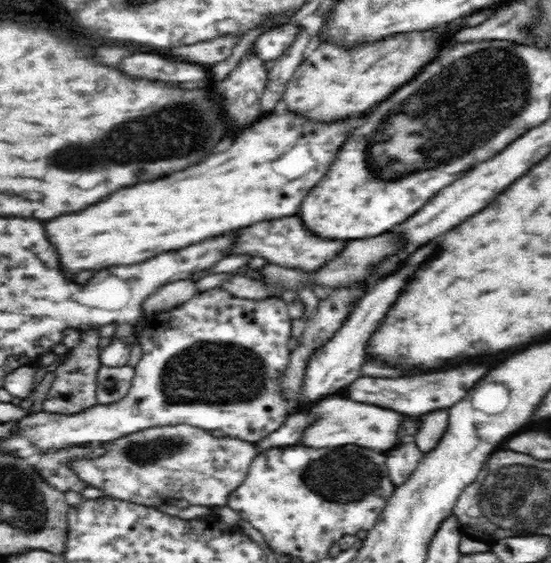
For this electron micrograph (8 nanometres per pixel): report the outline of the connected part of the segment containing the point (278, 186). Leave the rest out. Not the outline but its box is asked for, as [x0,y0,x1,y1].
[46,111,354,273]

